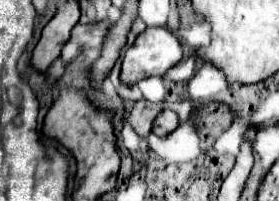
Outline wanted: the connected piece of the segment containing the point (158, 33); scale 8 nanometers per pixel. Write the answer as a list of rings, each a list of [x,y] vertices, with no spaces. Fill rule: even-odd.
[[[148,27],[122,57],[122,81],[136,83],[150,75],[166,75],[182,59],[178,37],[164,27]]]

